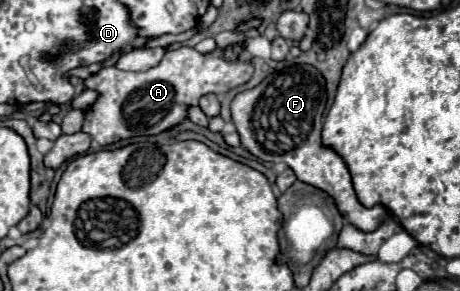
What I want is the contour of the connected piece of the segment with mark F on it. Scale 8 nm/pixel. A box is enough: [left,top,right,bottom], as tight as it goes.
[231,66,387,232]

